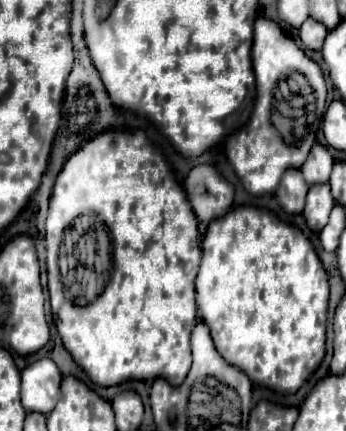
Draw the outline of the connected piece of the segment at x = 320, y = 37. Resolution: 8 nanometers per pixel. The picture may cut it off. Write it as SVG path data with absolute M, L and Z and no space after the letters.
M306 18L304 24L298 30L298 36L300 36L302 44L306 48L312 48L312 50L322 48L326 34L328 34L328 28L324 24L318 24L318 20L314 20L314 18Z

